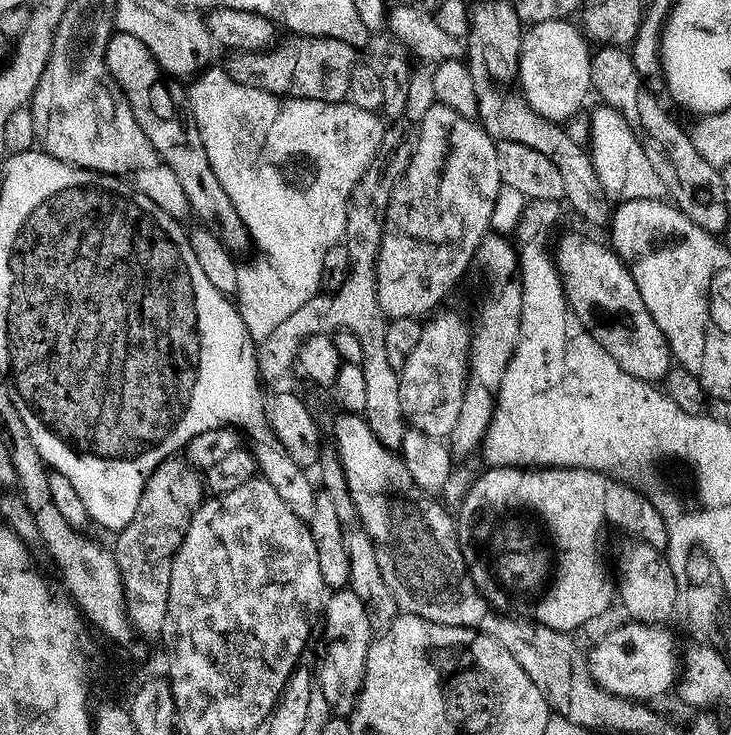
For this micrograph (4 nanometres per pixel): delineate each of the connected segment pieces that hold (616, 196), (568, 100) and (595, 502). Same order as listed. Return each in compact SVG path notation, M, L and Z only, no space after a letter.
M607 106L599 107L592 112L590 155L605 196L612 202L661 199L665 195L662 178L654 174L654 166L650 166L646 153L642 151L642 146L634 130L630 130L626 118L622 118L618 110Z
M565 18L562 20L551 20L550 22L542 22L541 24L531 25L531 27L529 27L527 31L525 31L524 41L522 42L522 46L520 47L520 74L518 77L518 87L520 91L523 92L528 105L534 110L534 114L540 114L542 118L546 118L547 120L554 120L557 122L568 122L564 120L570 119L571 116L574 115L575 112L578 111L579 108L587 102L588 92L590 96L590 93L593 91L592 52L590 51L590 47L588 48L589 41L586 39L585 33L581 31L581 29L577 27L577 25L576 29L575 26L571 24L572 22L573 21L571 19Z
M489 467L468 488L464 501L460 504L460 513L455 513L454 519L460 537L462 554L470 561L472 580L476 587L484 594L485 600L496 604L513 604L521 608L525 617L531 618L538 624L545 624L559 632L575 633L575 628L596 620L608 607L614 604L614 584L608 581L608 572L604 569L604 560L600 557L600 531L609 524L612 528L621 528L629 532L637 541L650 544L653 548L663 549L668 542L668 527L662 514L655 508L651 499L640 492L635 492L628 484L623 484L623 479L606 472L595 472L589 468L493 468Z

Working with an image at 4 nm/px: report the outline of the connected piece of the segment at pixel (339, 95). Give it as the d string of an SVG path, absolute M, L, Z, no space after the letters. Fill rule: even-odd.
M296 38L293 44L279 45L280 53L276 50L263 52L237 52L229 55L228 61L222 64L230 78L240 80L251 88L263 88L266 92L274 92L278 96L289 98L303 98L305 100L321 100L322 102L334 102L339 104L348 100L350 90L350 74L358 63L357 49L351 48L346 42L337 40L325 40L323 38Z

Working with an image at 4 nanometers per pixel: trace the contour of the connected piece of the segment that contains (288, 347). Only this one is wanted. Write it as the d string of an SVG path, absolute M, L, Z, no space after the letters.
M427 67L415 69L410 78L410 91L406 94L406 110L403 117L389 123L384 130L384 137L378 146L378 154L374 154L374 162L366 166L366 174L354 186L346 206L346 230L343 243L349 250L349 274L338 289L321 291L306 306L300 307L290 318L270 333L270 338L259 341L256 350L256 365L260 371L261 381L280 380L299 361L300 347L311 336L331 336L333 332L349 332L358 338L362 346L364 373L366 374L366 406L363 417L368 421L374 438L382 446L393 450L399 449L406 431L406 421L402 414L402 394L400 393L400 373L390 366L386 354L386 317L378 302L378 282L376 267L378 254L382 246L382 234L386 222L386 210L390 206L390 198L394 194L394 186L406 174L406 166L410 166L410 158L414 158L414 150L420 133L419 124L426 118L426 110L437 103L434 90L435 75Z

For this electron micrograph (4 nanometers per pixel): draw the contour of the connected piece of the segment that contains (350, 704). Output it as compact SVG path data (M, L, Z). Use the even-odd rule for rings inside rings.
M351 588L333 591L325 599L322 609L324 636L328 639L328 649L324 652L324 665L320 668L320 688L318 695L328 704L329 713L336 718L351 717L362 690L366 674L366 654L374 639L374 629L362 606L362 598L354 594Z

